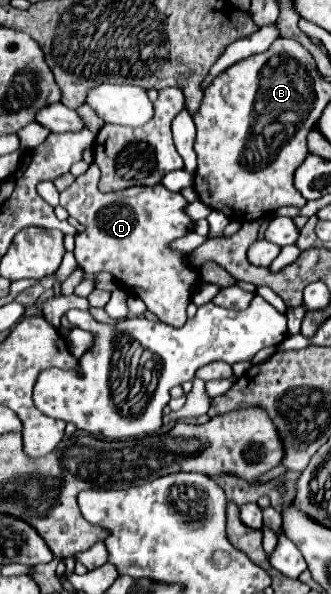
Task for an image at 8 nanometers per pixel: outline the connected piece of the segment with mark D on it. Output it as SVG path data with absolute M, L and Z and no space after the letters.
M90 164L88 172L78 176L70 188L66 188L60 194L60 206L68 210L70 216L74 216L80 224L86 226L84 232L76 236L76 260L84 268L84 272L110 272L114 274L116 280L120 280L130 292L140 296L148 310L160 318L160 322L170 324L174 328L180 328L188 318L186 318L186 306L190 304L192 292L196 288L196 274L190 266L182 264L182 254L174 252L168 248L168 244L188 232L194 230L194 222L184 214L186 200L178 192L170 192L166 186L132 186L126 190L110 192L104 194L98 190L98 180L100 180L100 168L96 164Z

